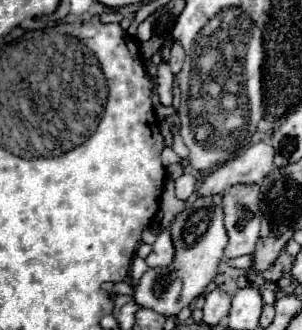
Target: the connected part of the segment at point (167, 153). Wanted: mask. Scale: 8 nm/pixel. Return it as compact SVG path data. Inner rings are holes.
M166 147L162 151L161 154L162 158L162 163L164 166L167 168L172 164L180 164L182 167L185 167L189 164L189 159L188 160L182 160L180 157L178 157L175 152L172 150L171 147Z

